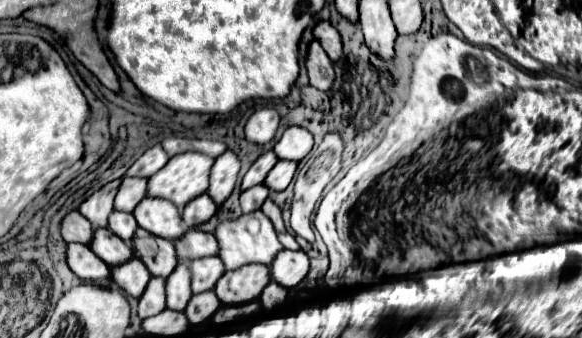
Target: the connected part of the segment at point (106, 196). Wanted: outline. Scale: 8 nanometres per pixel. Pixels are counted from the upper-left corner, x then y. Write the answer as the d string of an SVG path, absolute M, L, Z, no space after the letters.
M119 179L103 185L89 199L85 199L81 203L79 213L85 215L93 223L93 227L105 227L107 225L107 217L113 211L113 197L117 193L117 185L119 185Z

